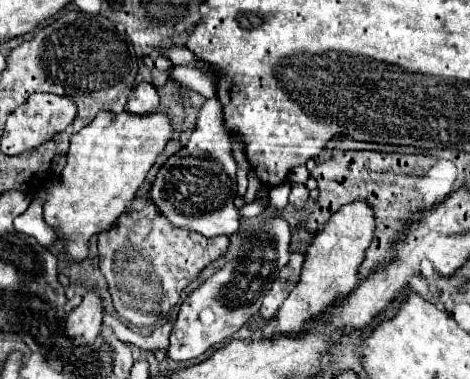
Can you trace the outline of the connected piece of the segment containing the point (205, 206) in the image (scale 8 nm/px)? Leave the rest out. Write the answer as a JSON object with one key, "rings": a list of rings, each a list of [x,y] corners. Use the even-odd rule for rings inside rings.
{"rings":[[[207,99],[201,109],[213,109],[213,139],[209,137],[207,157],[195,155],[173,155],[159,169],[157,179],[149,189],[151,201],[159,211],[179,227],[193,229],[205,237],[215,235],[233,235],[239,229],[239,211],[235,209],[235,173],[237,161],[233,157],[231,139],[223,133],[223,117],[219,117],[219,99]]]}

